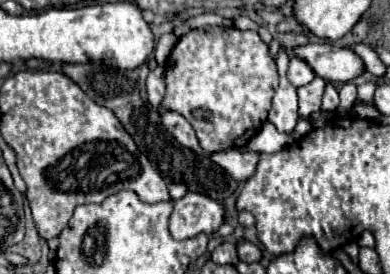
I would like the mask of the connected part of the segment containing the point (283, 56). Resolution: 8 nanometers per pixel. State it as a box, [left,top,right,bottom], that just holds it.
[269,48,299,132]

